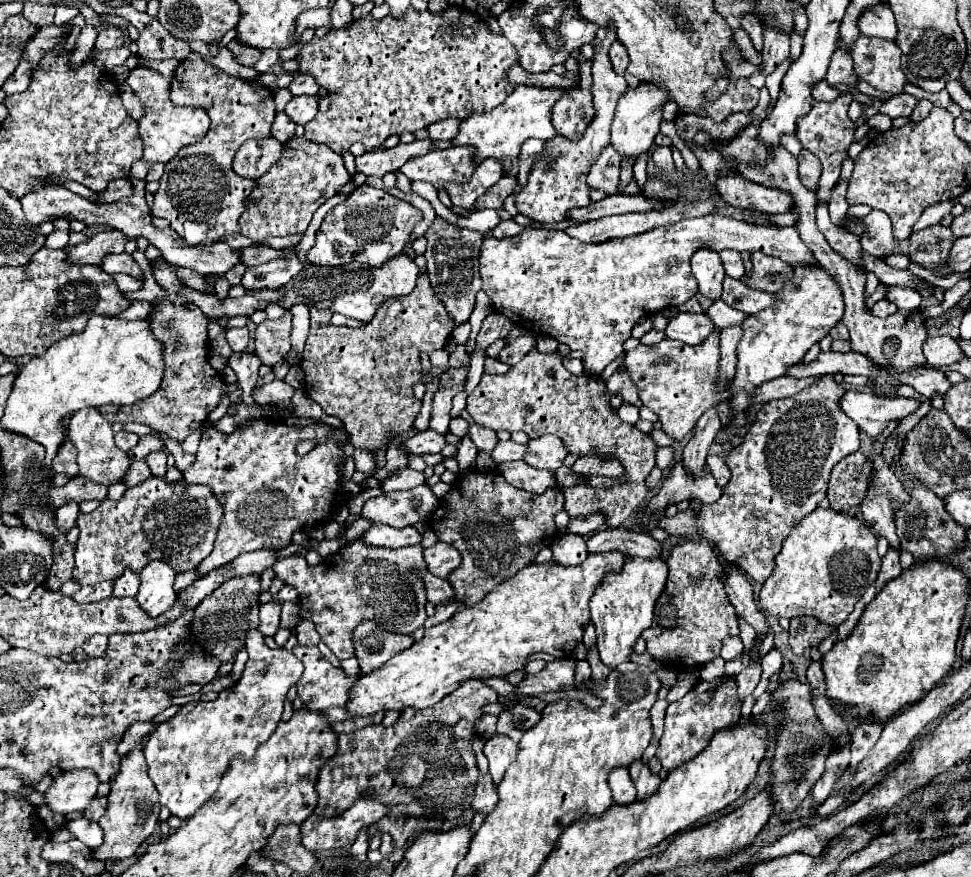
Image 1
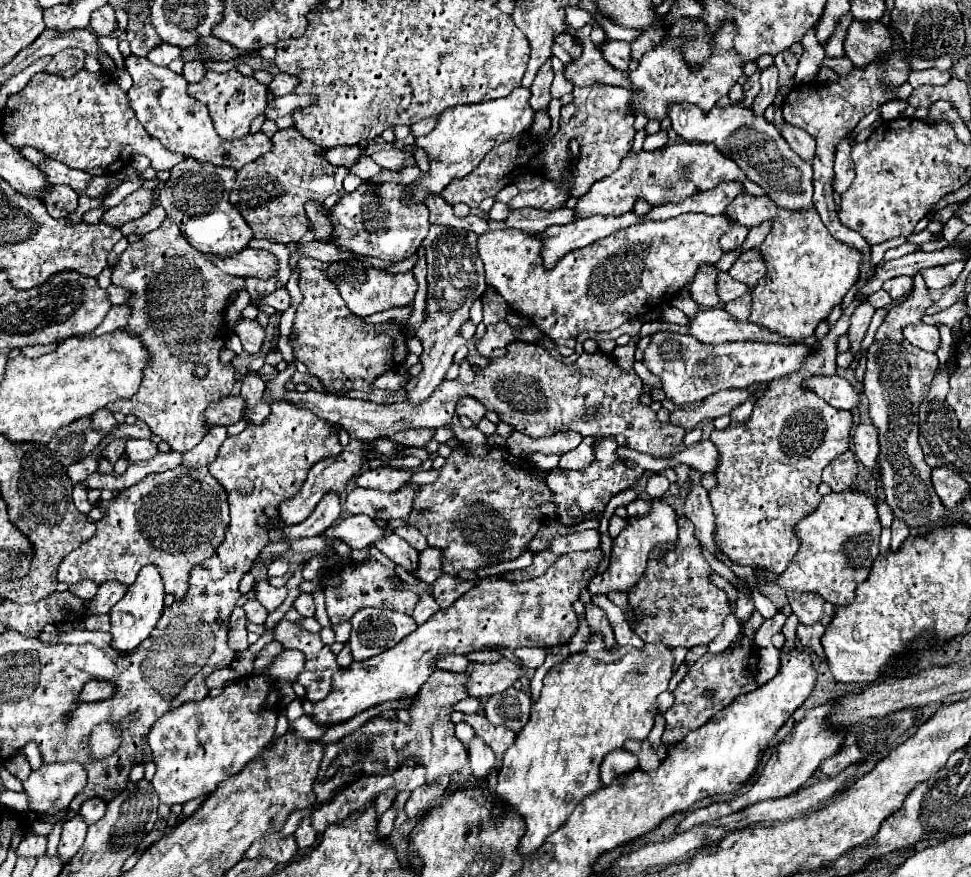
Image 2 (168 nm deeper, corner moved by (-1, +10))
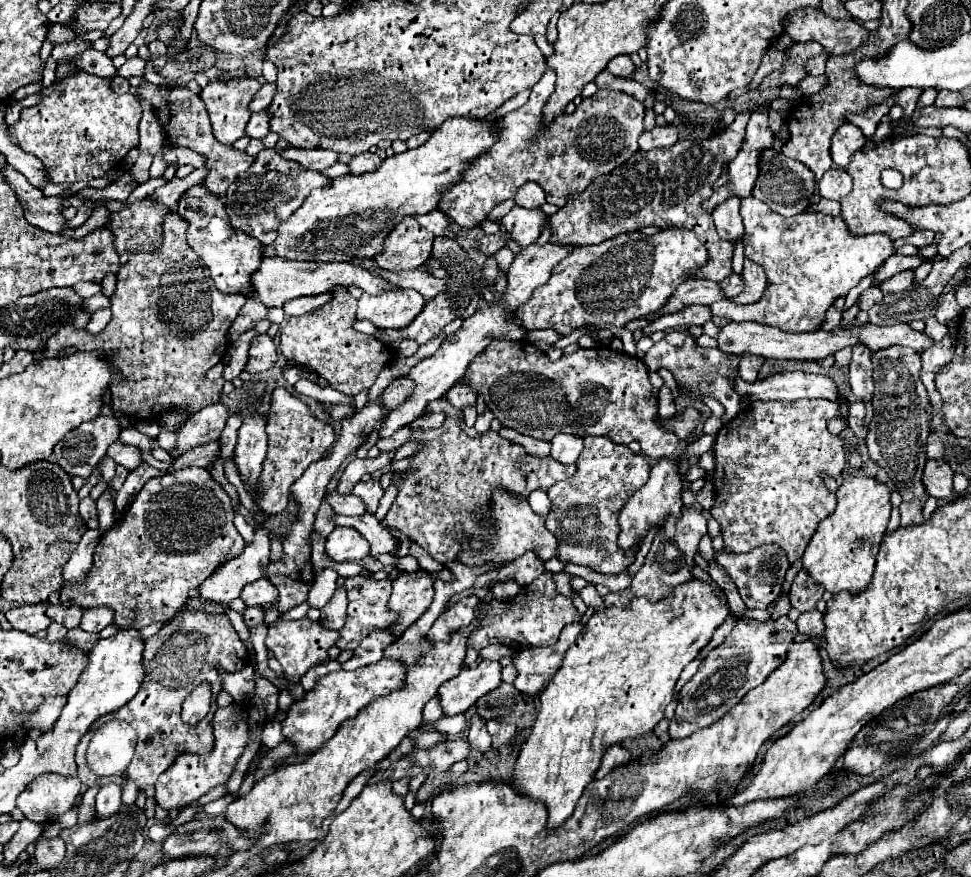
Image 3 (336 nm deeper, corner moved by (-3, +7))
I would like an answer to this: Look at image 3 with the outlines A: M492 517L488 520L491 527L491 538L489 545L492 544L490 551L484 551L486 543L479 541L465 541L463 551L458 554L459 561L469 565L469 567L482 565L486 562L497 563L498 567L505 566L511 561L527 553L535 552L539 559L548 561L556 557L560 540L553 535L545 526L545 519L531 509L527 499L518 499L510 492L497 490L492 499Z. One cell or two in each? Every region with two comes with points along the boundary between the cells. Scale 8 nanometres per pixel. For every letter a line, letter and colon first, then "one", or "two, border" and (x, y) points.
A: one

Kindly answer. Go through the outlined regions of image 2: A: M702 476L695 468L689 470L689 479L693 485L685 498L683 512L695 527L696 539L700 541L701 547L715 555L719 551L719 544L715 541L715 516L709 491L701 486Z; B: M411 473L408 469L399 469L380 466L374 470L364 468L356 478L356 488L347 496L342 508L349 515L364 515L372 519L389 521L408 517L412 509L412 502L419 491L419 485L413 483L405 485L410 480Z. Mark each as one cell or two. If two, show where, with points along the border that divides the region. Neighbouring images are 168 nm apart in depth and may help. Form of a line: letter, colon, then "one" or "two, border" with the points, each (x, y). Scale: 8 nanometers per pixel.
A: one
B: two, border (404, 485), (393, 491), (357, 487)

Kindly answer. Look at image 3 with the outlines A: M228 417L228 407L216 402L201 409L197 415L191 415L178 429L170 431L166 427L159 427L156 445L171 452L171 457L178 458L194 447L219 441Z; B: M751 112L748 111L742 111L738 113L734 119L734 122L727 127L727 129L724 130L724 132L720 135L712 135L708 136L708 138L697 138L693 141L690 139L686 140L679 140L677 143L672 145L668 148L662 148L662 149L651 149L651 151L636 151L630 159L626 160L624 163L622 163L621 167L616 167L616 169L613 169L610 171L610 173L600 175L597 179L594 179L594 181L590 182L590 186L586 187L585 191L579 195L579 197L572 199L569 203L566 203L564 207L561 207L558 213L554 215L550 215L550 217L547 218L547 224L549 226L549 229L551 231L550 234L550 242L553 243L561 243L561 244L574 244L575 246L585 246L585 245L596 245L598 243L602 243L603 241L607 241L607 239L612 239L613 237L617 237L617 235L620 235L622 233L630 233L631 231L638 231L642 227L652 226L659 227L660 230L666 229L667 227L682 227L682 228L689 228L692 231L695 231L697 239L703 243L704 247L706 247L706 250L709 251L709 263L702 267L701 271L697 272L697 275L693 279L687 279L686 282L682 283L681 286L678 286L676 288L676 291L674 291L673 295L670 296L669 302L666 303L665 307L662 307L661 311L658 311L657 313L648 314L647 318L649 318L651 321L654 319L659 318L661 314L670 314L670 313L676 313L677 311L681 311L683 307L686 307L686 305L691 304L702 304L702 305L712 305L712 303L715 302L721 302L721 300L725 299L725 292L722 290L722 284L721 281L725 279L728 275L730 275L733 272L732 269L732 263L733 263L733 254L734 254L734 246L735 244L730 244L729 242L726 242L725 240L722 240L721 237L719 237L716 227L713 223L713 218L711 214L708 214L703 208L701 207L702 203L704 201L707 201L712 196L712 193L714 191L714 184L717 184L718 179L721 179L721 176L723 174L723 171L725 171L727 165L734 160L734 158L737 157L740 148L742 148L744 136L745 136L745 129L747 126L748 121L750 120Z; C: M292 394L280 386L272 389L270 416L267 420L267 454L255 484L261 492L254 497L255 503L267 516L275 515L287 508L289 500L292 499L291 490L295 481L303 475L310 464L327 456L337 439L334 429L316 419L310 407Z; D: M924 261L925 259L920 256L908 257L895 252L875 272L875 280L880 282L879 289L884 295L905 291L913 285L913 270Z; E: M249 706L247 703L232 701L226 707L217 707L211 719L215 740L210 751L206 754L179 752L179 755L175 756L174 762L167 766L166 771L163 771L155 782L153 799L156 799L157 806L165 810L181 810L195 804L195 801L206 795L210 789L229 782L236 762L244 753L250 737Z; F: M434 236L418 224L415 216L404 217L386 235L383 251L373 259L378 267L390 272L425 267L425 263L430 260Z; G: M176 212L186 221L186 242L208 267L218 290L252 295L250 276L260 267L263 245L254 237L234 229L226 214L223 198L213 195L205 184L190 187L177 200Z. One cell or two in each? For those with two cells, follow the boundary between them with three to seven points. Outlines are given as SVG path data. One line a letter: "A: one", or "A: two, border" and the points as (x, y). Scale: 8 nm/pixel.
A: two, border (180, 427), (177, 433), (176, 448), (171, 452)
B: two, border (695, 278), (705, 277), (720, 283)
C: one
D: two, border (912, 270), (901, 270), (880, 282)
E: one
F: one
G: one

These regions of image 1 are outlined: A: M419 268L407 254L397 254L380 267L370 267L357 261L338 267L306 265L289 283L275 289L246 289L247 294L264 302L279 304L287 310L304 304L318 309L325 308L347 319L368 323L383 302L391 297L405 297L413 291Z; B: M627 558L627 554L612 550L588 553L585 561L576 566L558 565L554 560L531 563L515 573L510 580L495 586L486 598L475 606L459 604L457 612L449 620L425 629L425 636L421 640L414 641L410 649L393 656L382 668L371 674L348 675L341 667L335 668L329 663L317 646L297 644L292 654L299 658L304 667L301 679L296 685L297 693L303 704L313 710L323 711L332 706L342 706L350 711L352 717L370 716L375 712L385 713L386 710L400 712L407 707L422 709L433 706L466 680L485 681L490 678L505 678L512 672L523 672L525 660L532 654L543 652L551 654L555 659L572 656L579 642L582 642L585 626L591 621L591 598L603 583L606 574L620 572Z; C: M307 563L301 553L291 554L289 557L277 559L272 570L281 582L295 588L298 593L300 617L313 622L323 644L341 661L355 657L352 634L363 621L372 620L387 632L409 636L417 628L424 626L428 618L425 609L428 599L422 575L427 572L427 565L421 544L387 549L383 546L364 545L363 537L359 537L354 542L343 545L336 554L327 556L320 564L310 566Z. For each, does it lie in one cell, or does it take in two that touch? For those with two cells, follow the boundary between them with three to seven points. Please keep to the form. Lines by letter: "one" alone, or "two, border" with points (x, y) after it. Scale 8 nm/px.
A: one
B: two, border (358, 676), (350, 689), (349, 697), (344, 707)
C: one

